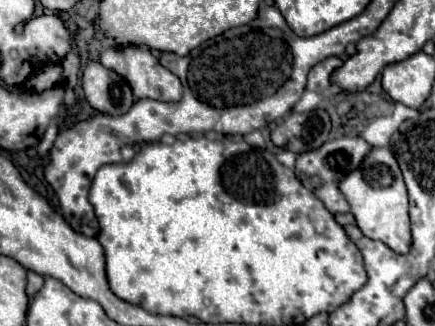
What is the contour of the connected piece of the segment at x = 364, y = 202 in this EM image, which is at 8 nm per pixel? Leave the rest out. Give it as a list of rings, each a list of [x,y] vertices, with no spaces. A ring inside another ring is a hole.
[[[373,148],[361,162],[357,170],[347,174],[341,180],[341,192],[345,194],[351,212],[357,220],[359,230],[371,238],[381,240],[397,254],[407,254],[411,250],[411,232],[409,232],[409,202],[407,202],[407,188],[399,170],[399,164],[389,148]]]

